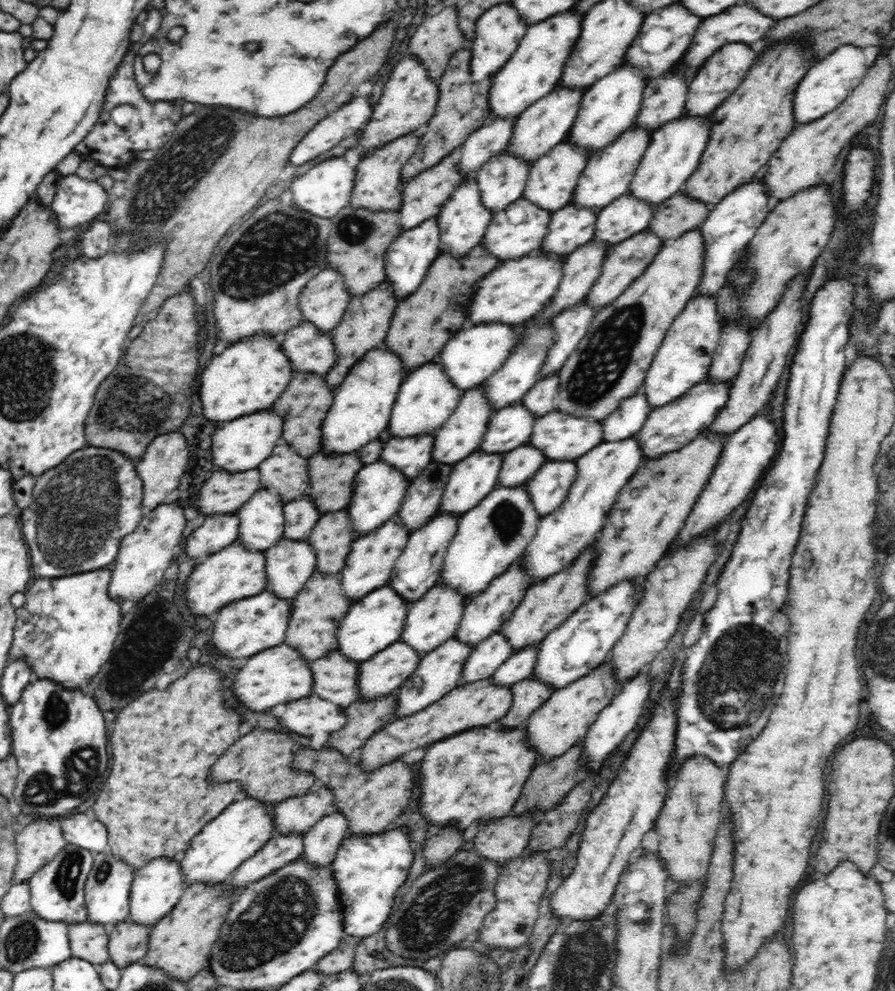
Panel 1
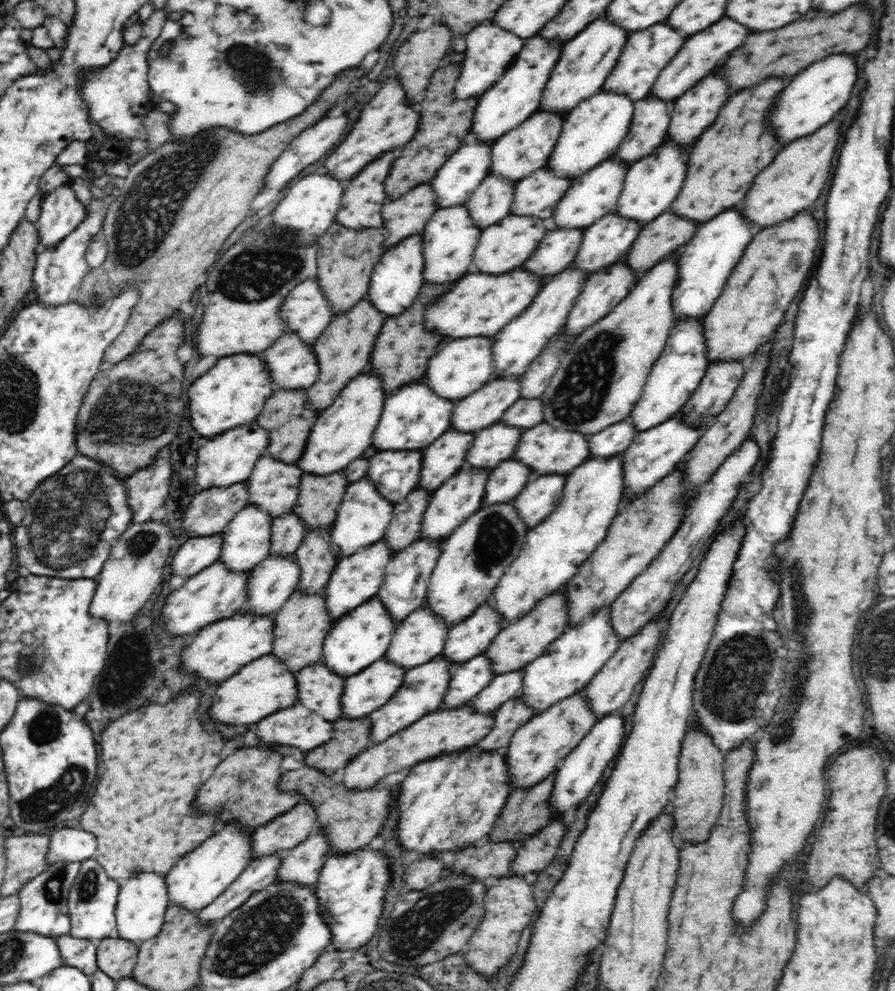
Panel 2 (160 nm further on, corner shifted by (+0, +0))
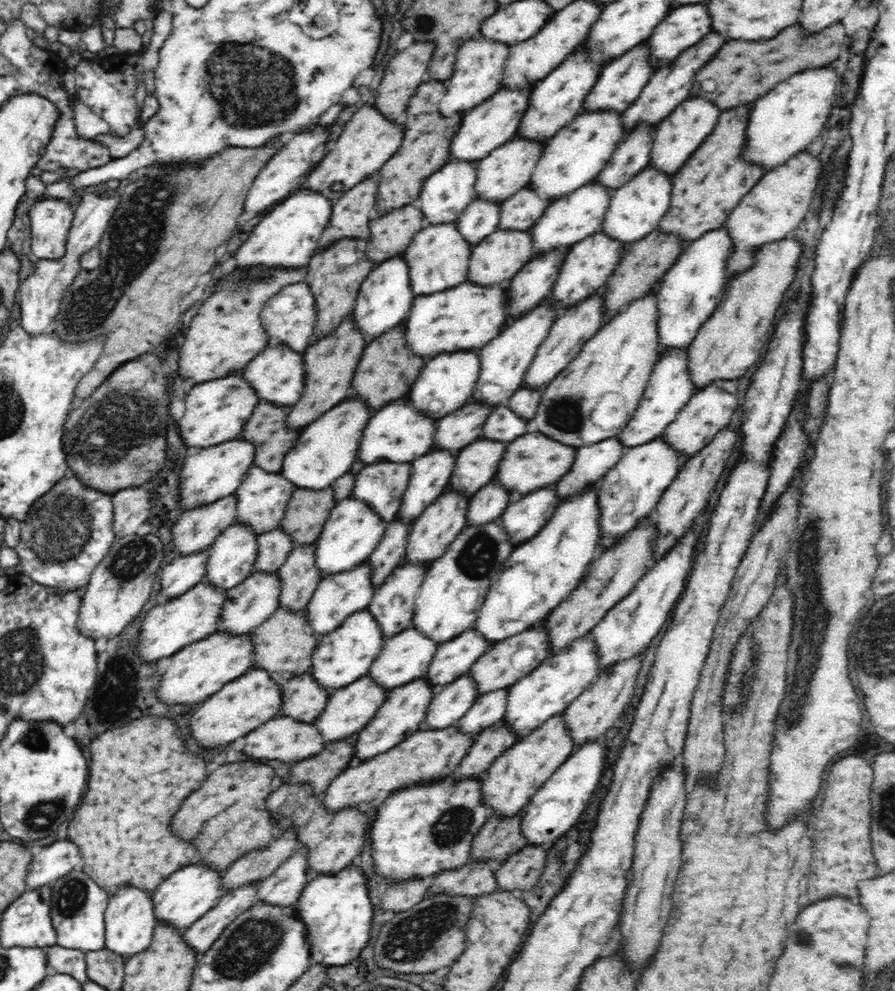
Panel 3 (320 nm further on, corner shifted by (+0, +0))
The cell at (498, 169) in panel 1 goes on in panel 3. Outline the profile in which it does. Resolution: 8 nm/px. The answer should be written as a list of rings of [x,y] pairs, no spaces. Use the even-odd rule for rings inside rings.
[[[475,198],[455,221],[458,233],[466,243],[476,246],[498,229],[500,202]]]

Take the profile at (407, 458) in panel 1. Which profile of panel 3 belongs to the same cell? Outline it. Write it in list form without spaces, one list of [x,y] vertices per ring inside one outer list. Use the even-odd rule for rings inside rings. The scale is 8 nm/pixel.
[[[376,462],[365,465],[355,474],[351,496],[365,502],[376,514],[381,516],[385,526],[396,517],[401,500],[410,480],[412,465],[410,462]]]

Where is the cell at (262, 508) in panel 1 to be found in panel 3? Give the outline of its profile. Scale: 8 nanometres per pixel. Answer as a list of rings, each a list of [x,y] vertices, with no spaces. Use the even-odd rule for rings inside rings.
[[[235,522],[221,532],[208,548],[209,557],[206,565],[205,579],[210,587],[228,591],[241,584],[253,574],[257,555],[257,536],[249,526]]]

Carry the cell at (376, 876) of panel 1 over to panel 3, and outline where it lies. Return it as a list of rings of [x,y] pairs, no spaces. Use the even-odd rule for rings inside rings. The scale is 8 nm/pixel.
[[[349,865],[336,874],[318,874],[313,876],[302,889],[297,902],[295,913],[304,924],[309,944],[311,964],[324,966],[344,966],[360,956],[360,952],[370,940],[370,924],[374,907],[368,897],[368,877],[359,868]]]

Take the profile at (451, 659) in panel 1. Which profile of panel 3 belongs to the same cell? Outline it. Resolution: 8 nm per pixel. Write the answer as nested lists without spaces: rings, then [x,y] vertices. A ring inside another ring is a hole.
[[[420,677],[388,692],[387,699],[380,706],[374,718],[357,733],[354,744],[354,763],[364,762],[382,752],[388,752],[390,748],[404,742],[408,736],[412,736],[416,730],[419,730],[426,719],[426,712],[432,704],[431,700],[436,691],[437,689],[431,686],[425,677]]]

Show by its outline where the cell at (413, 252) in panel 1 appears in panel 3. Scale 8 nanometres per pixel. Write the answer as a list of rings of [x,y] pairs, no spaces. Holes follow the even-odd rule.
[[[396,255],[375,265],[365,281],[360,285],[358,296],[351,316],[357,329],[366,340],[374,339],[390,328],[400,325],[410,312],[413,300],[416,298],[412,292],[409,281],[409,266],[403,259],[403,255]]]

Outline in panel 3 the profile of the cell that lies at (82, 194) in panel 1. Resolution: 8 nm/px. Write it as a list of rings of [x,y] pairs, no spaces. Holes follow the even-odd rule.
[[[46,197],[28,206],[31,252],[39,260],[56,260],[66,252],[66,242],[75,217],[68,201]]]

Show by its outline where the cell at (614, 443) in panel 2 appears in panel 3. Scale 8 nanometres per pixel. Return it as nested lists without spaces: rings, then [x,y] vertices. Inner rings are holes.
[[[606,438],[590,446],[578,447],[570,470],[554,484],[561,500],[586,490],[590,484],[601,478],[620,460],[625,446],[617,439]]]

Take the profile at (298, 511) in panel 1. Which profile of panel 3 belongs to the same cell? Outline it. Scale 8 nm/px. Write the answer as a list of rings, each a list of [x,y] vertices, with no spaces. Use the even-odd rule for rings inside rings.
[[[274,528],[257,536],[257,555],[253,573],[277,573],[284,564],[294,544],[281,528]]]

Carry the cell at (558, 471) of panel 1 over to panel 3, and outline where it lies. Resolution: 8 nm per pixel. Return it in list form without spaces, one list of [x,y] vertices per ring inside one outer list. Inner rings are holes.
[[[554,486],[513,499],[500,516],[501,526],[514,546],[536,536],[554,514],[560,498]]]

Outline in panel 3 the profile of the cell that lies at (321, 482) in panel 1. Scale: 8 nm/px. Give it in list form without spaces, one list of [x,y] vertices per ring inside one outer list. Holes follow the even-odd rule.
[[[331,486],[322,490],[295,488],[279,528],[289,534],[294,546],[312,544],[320,536],[335,506]]]

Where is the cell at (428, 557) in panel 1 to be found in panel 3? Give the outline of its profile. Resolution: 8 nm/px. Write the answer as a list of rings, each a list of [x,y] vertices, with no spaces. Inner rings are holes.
[[[403,562],[388,576],[388,579],[375,590],[374,597],[366,610],[370,611],[380,625],[386,639],[393,638],[406,628],[413,626],[414,604],[416,596],[429,568],[421,564]]]

